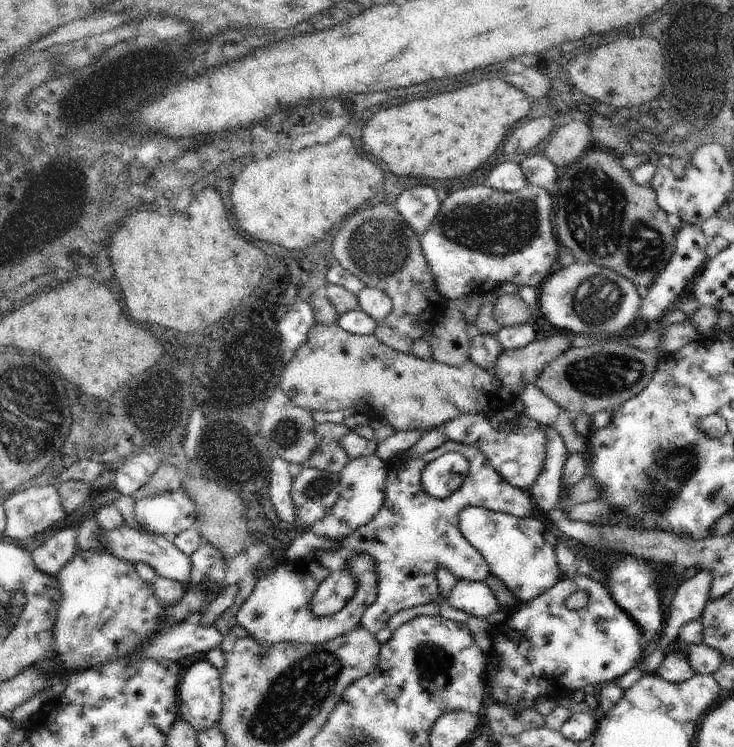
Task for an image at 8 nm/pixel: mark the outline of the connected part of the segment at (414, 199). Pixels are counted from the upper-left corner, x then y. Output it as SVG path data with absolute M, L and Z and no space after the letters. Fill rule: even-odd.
M415 186L399 194L395 204L391 206L405 220L405 224L409 224L409 228L421 238L429 230L429 224L433 224L441 202L437 200L437 190L433 190L431 186Z

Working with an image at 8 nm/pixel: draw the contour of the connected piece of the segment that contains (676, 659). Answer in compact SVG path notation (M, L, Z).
M701 620L687 622L679 630L675 644L677 644L677 648L673 652L667 652L667 656L659 664L659 670L655 672L655 676L663 678L665 682L681 684L681 682L687 682L691 676L695 676L695 670L691 668L691 662L687 660L685 650L691 648L691 646L703 644L703 624L701 624Z

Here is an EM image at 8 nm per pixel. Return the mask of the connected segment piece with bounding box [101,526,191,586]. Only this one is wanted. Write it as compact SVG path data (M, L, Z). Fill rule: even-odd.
M127 526L125 528L115 528L111 532L105 532L103 548L101 550L109 552L109 554L121 558L121 560L133 562L133 564L137 564L137 562L149 564L159 574L159 578L177 580L183 586L191 584L191 556L181 552L171 542L171 538L167 538L167 536L157 536L157 534L151 534L151 532L141 532L141 530L135 530L133 526L131 528L127 528Z

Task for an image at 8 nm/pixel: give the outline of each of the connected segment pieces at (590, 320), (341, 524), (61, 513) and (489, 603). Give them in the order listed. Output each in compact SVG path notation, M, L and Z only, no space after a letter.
M583 262L555 270L547 280L543 280L539 290L537 308L551 326L565 334L585 334L601 340L613 338L623 328L631 326L639 318L639 306L643 300L637 296L637 286L627 278L609 268Z
M377 454L349 460L347 466L339 472L339 498L331 508L331 514L315 522L309 532L337 540L351 536L361 526L367 526L367 522L371 522L379 514L379 508L385 502L385 478L387 478L387 462L383 462Z
M45 484L45 486L31 486L31 488L19 488L15 490L9 498L1 500L3 508L5 508L5 530L3 536L9 538L17 538L17 540L25 540L29 536L35 536L37 532L43 532L45 528L53 526L55 522L65 520L67 510L63 508L61 500L59 500L59 490L53 484Z
M457 580L457 584L451 588L449 596L445 598L449 606L459 608L467 612L469 616L485 618L487 614L499 610L501 606L493 592L487 588L485 582L471 582L471 580Z

